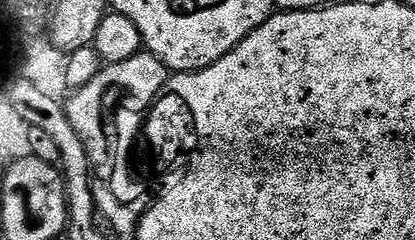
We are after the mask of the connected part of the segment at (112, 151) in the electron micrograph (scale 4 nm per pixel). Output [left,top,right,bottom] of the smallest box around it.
[66,52,167,200]

